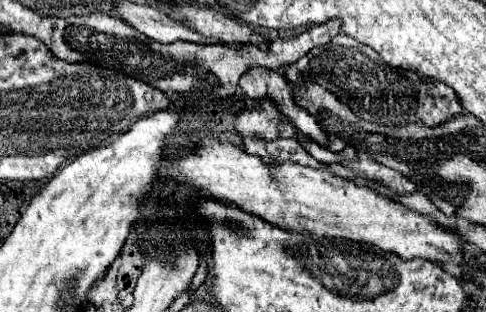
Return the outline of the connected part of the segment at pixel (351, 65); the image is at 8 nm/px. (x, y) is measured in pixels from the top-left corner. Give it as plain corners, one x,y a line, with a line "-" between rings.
339,33
329,45
309,51
301,61
287,65
285,75
301,85
303,73
309,73
315,83
333,91
341,101
353,107
361,119
381,123
381,125
407,125
413,121
423,121
429,127
435,127
449,117
463,113
457,93
445,83
429,83
429,79
419,77
415,71
405,71
391,67
381,61
381,55
367,45
359,43
353,37

